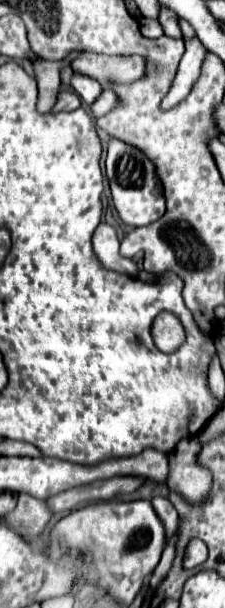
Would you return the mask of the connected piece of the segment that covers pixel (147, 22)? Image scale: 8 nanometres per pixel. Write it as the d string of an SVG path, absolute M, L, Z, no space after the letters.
M141 17L141 33L149 39L157 39L163 35L163 27L159 21L155 19L147 19L147 17Z

